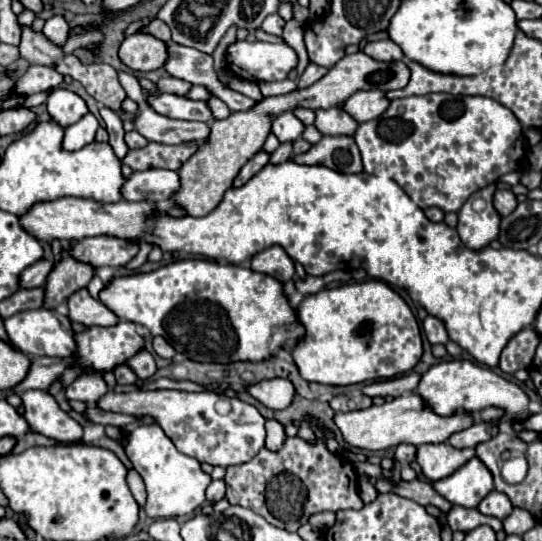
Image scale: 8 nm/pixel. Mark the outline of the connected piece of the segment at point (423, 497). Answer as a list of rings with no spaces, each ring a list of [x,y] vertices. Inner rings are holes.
[[[377,480],[375,482],[375,488],[377,492],[393,492],[393,494],[399,494],[399,496],[405,496],[405,498],[411,498],[423,506],[427,504],[433,504],[437,506],[441,512],[449,512],[451,504],[439,496],[431,484],[423,482],[423,480],[411,480],[411,482],[405,482],[405,480],[399,480],[399,482],[391,482],[391,480]]]

